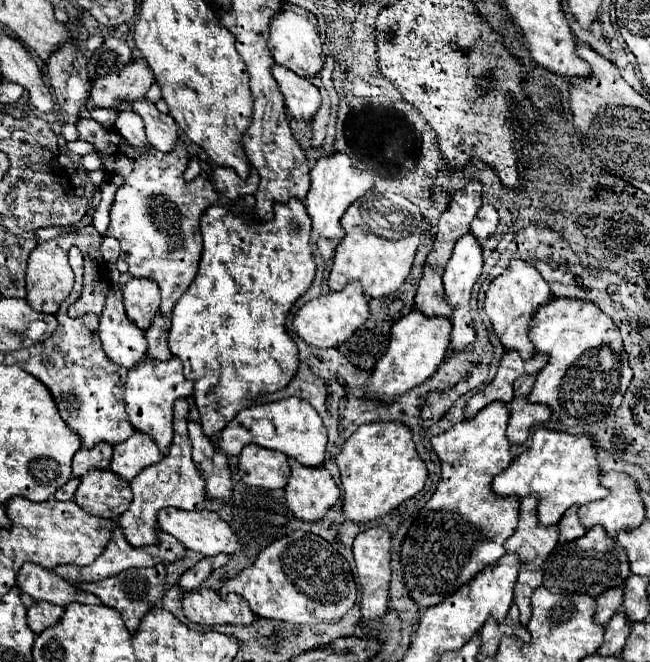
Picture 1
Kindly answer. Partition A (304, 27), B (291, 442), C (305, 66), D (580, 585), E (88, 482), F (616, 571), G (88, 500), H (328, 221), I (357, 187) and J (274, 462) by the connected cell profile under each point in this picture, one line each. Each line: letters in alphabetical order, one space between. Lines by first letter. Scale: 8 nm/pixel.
A C
B
D F
E G
H I
J

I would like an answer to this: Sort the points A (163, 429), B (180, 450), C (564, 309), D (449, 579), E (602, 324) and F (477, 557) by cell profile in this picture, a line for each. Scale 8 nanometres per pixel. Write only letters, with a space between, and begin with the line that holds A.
A
B
C E
D F

